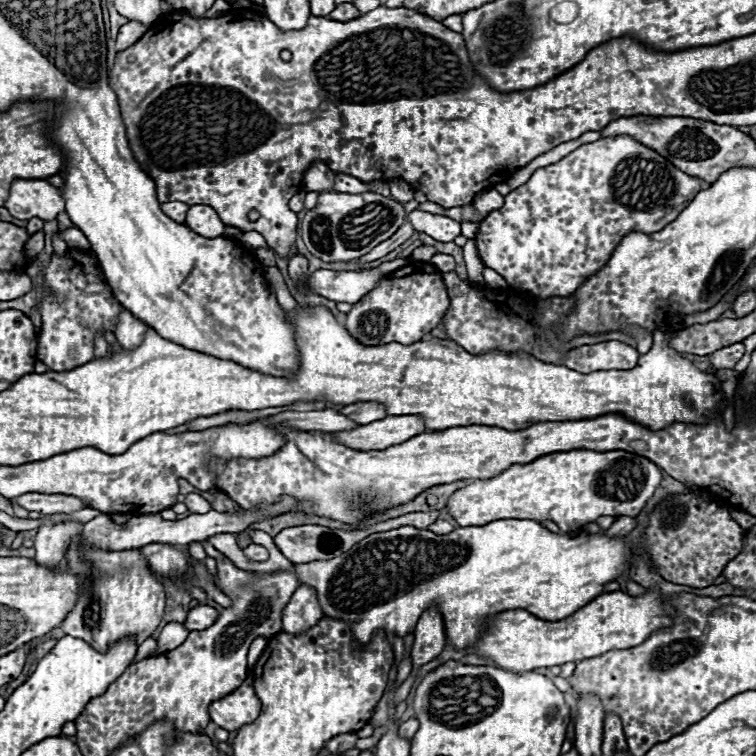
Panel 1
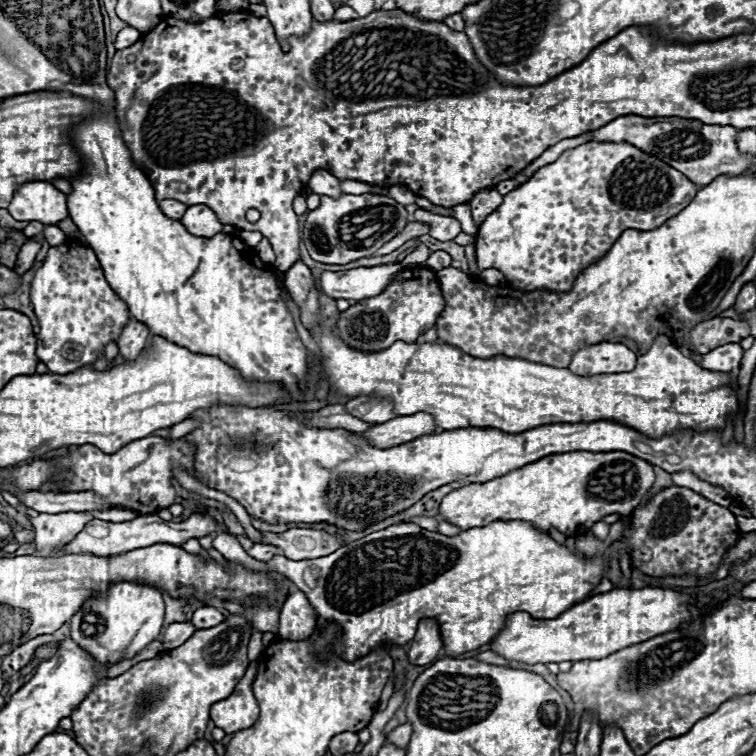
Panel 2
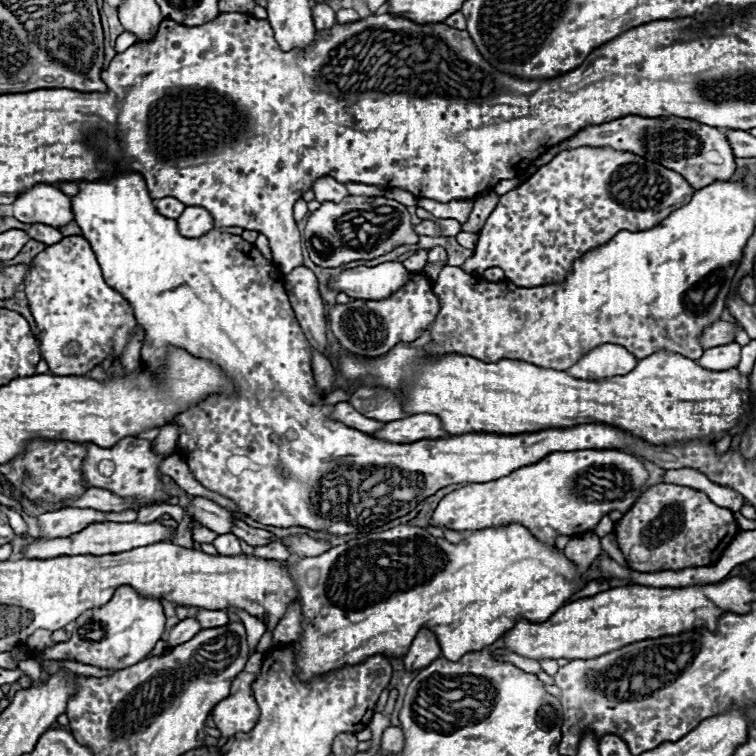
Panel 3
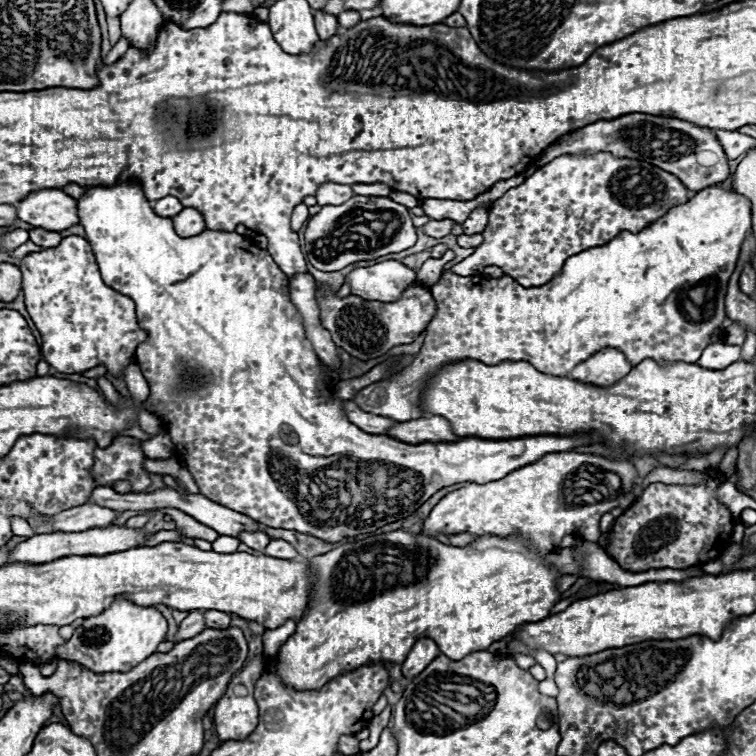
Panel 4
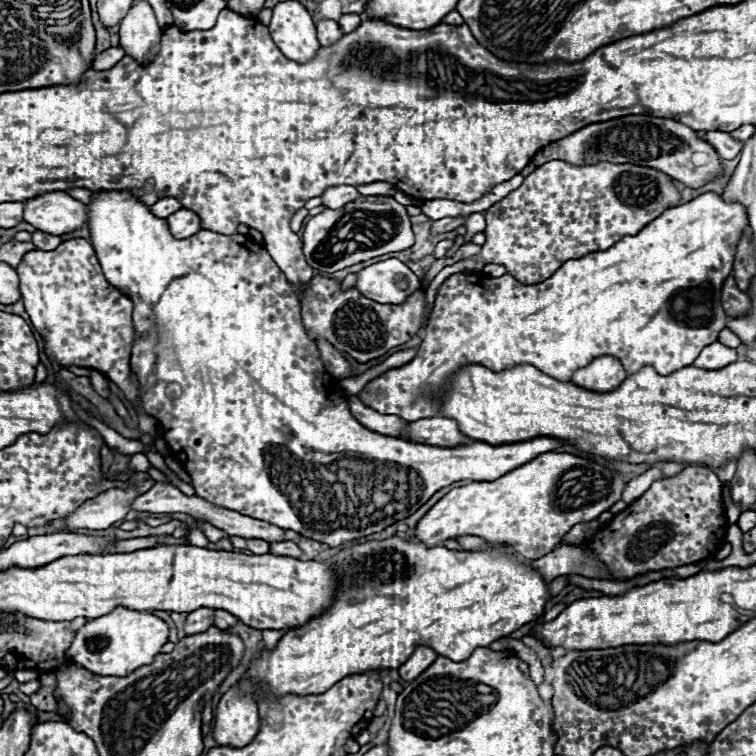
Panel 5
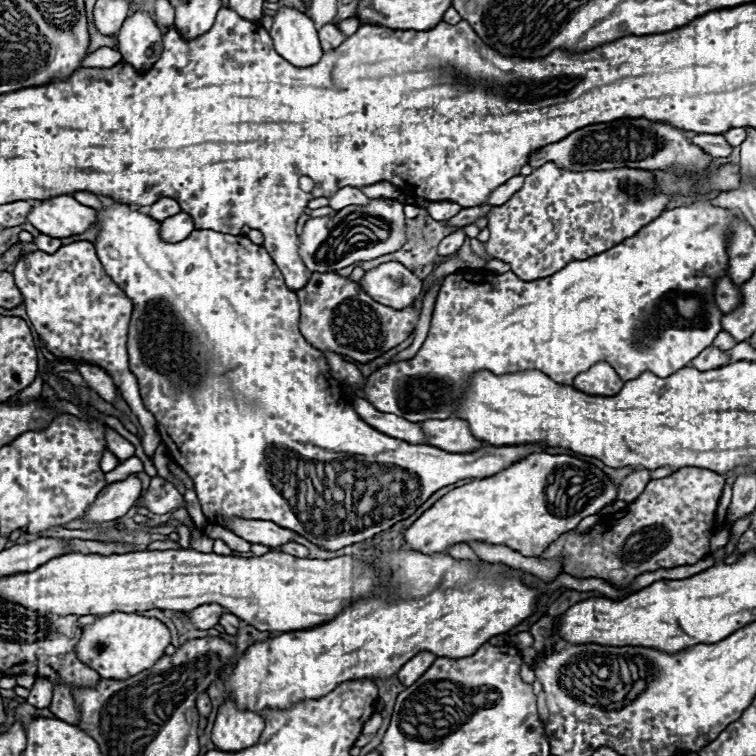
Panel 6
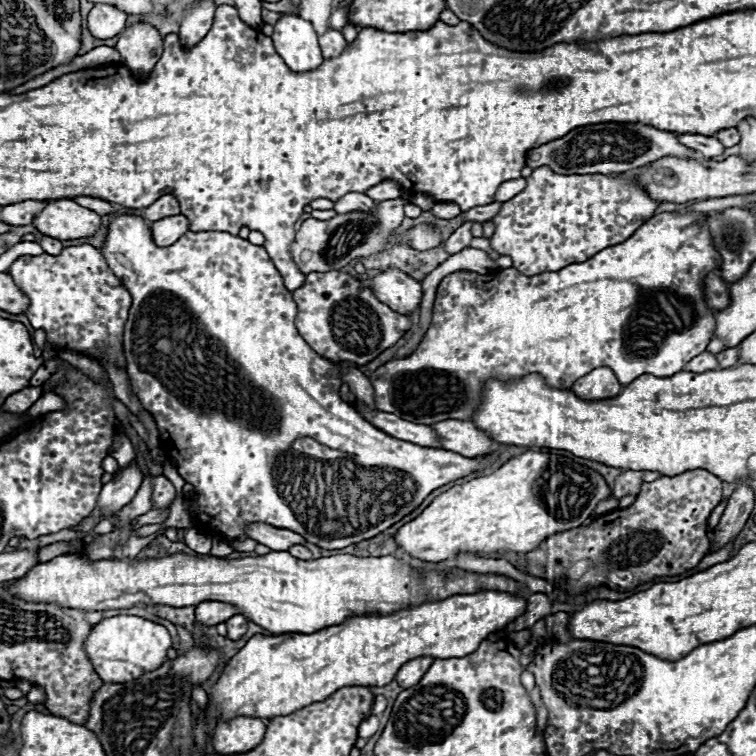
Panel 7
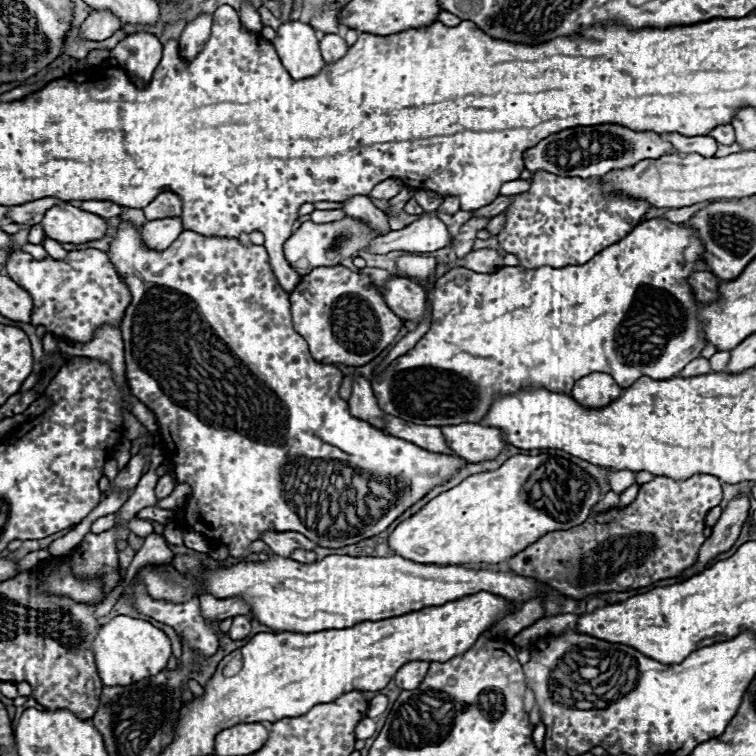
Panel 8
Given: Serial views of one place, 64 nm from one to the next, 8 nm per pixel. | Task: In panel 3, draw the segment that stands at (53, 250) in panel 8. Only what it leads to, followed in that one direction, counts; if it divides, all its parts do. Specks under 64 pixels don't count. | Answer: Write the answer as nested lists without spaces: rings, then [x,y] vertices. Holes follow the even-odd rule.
[[[32,224],[30,230],[28,230],[28,236],[30,236],[32,240],[36,240],[36,242],[46,244],[46,246],[52,246],[63,238],[59,229],[44,226],[44,224]]]

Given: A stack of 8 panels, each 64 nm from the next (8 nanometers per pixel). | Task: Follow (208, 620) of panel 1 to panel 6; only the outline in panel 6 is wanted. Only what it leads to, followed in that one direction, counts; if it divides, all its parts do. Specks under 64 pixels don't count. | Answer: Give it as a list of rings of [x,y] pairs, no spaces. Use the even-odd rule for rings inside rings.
[[[224,614],[224,616],[220,618],[220,624],[226,628],[226,634],[236,636],[238,630],[240,630],[240,626],[242,626],[242,620],[240,620],[238,616],[234,616],[234,614]]]

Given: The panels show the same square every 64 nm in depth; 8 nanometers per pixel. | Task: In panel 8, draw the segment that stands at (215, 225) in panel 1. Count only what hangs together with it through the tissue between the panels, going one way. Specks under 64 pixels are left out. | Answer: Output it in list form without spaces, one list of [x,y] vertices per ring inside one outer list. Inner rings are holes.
[[[180,218],[148,220],[140,230],[140,240],[142,240],[142,246],[150,250],[166,250],[178,238],[178,234],[182,234]]]

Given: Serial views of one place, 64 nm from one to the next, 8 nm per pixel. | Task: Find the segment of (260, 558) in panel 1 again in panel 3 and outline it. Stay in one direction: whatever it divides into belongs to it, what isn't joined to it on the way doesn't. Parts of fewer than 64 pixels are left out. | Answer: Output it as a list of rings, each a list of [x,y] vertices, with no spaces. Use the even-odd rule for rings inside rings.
[[[270,542],[268,546],[258,546],[254,550],[256,556],[272,556],[272,560],[288,560],[292,554],[282,542]]]

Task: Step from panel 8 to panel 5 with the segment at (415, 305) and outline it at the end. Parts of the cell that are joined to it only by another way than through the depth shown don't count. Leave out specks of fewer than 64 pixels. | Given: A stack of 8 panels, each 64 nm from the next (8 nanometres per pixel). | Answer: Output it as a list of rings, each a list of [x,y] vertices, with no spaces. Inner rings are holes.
[[[390,258],[360,270],[356,288],[380,304],[402,304],[420,290],[420,278],[404,262]]]

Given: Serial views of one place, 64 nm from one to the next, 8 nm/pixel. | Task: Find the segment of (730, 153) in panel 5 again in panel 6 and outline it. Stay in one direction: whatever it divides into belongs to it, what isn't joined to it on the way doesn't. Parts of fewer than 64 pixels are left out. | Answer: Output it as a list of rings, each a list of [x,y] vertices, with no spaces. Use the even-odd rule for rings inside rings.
[[[690,134],[688,140],[702,148],[706,154],[710,154],[712,158],[722,158],[722,156],[730,156],[732,148],[730,144],[724,140],[722,134]]]

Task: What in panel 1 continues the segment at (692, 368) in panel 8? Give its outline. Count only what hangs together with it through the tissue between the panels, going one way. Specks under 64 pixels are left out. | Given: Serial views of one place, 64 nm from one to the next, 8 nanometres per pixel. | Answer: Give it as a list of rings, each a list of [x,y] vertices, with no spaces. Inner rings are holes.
[[[736,342],[732,346],[726,346],[726,348],[720,348],[716,352],[712,352],[708,358],[710,358],[710,368],[712,370],[728,370],[728,368],[734,368],[736,362],[744,356],[744,344],[742,342]]]

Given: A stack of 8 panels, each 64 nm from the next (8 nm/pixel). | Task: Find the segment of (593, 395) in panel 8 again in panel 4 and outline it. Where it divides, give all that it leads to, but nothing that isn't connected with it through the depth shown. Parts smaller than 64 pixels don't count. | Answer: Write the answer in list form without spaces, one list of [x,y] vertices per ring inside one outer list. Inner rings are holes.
[[[604,348],[592,354],[586,362],[578,364],[574,372],[570,372],[570,376],[584,384],[608,386],[608,384],[616,384],[628,372],[630,372],[630,364],[626,362],[624,354],[614,348]]]

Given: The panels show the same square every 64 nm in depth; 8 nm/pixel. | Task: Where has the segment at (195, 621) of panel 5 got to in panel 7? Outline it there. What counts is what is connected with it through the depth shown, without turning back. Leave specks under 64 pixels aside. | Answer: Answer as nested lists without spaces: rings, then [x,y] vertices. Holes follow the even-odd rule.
[[[204,600],[204,602],[200,602],[196,606],[196,618],[204,626],[214,626],[218,622],[226,622],[228,618],[232,618],[238,612],[240,610],[236,606],[224,604],[224,602],[216,602],[216,600]]]

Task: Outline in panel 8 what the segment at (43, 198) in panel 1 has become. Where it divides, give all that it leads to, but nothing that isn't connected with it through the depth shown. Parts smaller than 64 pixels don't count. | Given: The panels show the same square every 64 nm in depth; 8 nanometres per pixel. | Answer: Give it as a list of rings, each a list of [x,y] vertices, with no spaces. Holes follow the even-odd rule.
[[[58,204],[50,208],[40,222],[46,238],[52,238],[60,244],[84,244],[104,238],[108,222],[96,214],[84,212],[72,204]]]

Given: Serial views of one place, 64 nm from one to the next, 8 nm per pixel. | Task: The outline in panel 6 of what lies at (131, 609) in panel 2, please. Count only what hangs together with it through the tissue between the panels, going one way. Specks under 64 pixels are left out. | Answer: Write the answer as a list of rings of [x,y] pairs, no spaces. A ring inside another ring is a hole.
[[[112,612],[108,616],[98,618],[92,626],[84,628],[84,636],[76,646],[76,654],[102,678],[126,680],[130,676],[140,674],[142,670],[152,668],[164,656],[168,644],[170,644],[170,632],[160,620],[146,618],[140,614]]]

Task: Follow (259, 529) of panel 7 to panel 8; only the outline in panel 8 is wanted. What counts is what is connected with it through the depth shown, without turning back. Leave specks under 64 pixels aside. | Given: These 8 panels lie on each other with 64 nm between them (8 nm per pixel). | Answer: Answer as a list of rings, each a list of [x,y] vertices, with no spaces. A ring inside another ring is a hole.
[[[266,532],[262,536],[262,540],[278,554],[278,556],[284,556],[284,558],[290,558],[290,554],[298,548],[302,550],[314,550],[318,544],[308,540],[306,536],[298,534],[298,532]]]

